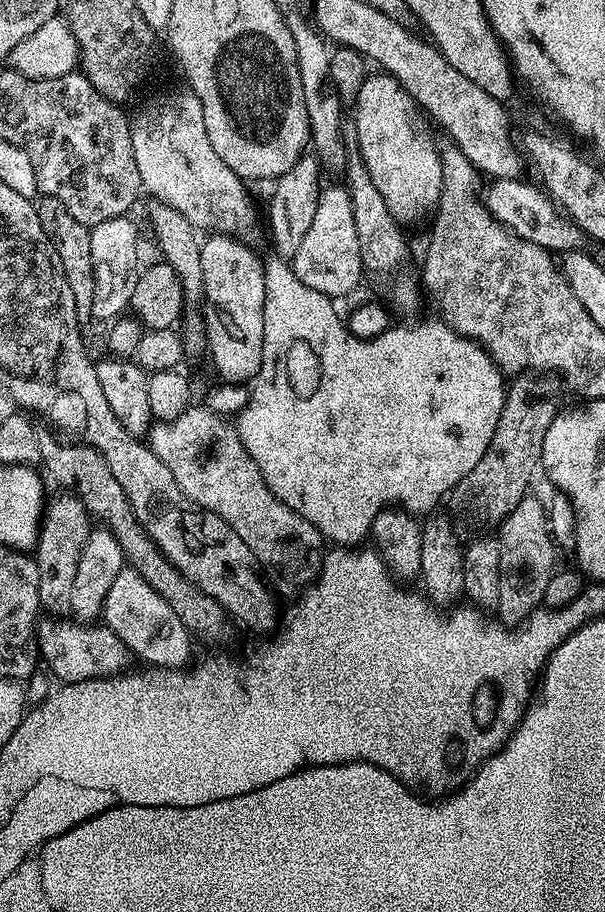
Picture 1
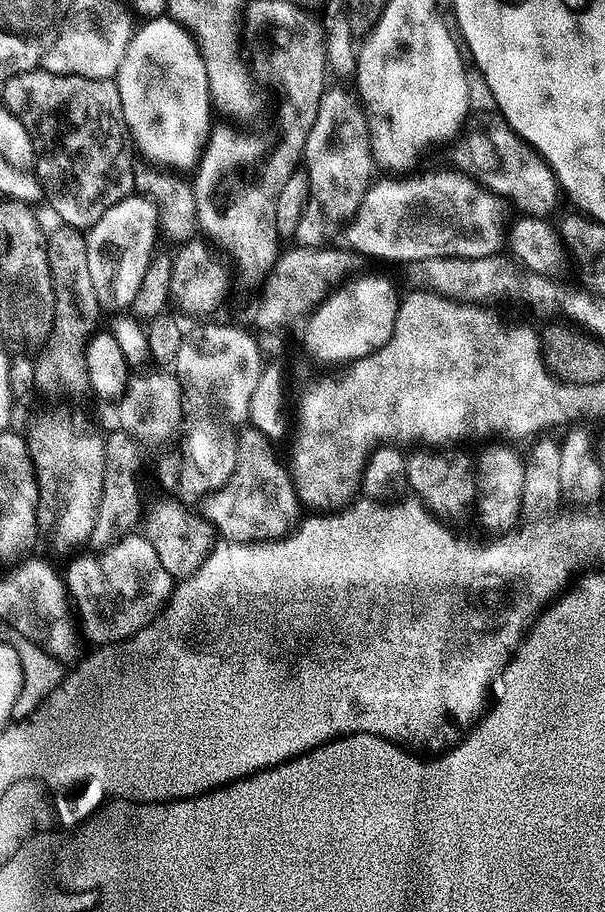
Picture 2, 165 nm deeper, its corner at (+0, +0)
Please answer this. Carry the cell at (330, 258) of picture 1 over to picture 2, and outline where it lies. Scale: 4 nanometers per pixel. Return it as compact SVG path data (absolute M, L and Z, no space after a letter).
M332 88L321 98L318 114L303 141L300 165L302 174L306 174L306 202L288 239L288 250L337 249L340 234L351 225L354 211L373 183L364 141L364 116L349 89Z

